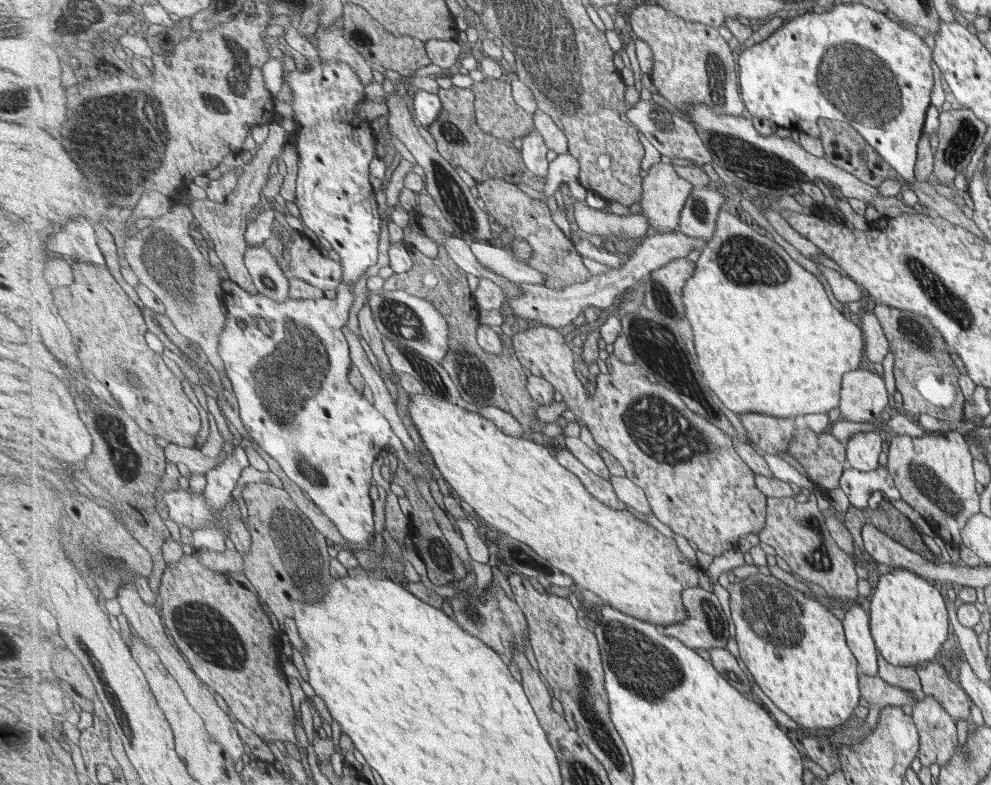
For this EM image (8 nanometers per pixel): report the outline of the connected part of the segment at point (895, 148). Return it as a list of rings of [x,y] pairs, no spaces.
[[[839,2],[831,11],[825,13],[805,14],[798,16],[788,23],[780,27],[770,37],[760,43],[748,47],[739,56],[739,82],[742,85],[742,94],[746,99],[747,110],[750,116],[757,116],[760,118],[769,118],[780,127],[786,127],[794,131],[803,131],[822,138],[822,122],[848,122],[850,126],[857,129],[862,136],[873,146],[874,150],[884,158],[892,168],[895,168],[902,177],[907,181],[906,185],[900,188],[903,195],[904,203],[907,206],[914,206],[918,202],[918,196],[910,187],[910,183],[914,181],[914,162],[916,162],[916,144],[920,144],[920,134],[922,133],[922,124],[924,124],[924,116],[926,108],[930,106],[930,92],[932,92],[932,72],[930,72],[930,60],[932,60],[934,52],[926,46],[924,40],[920,40],[920,36],[910,29],[903,26],[898,26],[896,22],[888,20],[883,12],[876,12],[874,7],[866,6],[862,3],[841,3]]]

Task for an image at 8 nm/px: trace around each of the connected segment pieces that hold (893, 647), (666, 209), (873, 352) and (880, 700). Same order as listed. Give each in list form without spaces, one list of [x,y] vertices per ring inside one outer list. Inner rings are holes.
[[[894,567],[892,571],[880,574],[878,585],[874,587],[871,625],[878,651],[888,663],[913,668],[924,660],[934,660],[940,646],[948,638],[948,612],[944,596],[922,575],[904,567]]]
[[[660,161],[656,165],[652,165],[649,175],[645,178],[644,198],[642,198],[642,213],[646,213],[650,217],[651,233],[672,233],[679,230],[682,224],[682,213],[686,209],[686,205],[694,199],[697,188],[695,184],[682,176],[676,166],[666,164]]]
[[[868,301],[866,312],[861,314],[862,331],[865,332],[865,342],[867,345],[866,356],[869,363],[882,363],[889,352],[889,343],[884,335],[883,328],[876,318],[872,309],[873,303]]]
[[[861,674],[861,689],[863,697],[879,708],[886,707],[886,705],[904,706],[904,704],[909,704],[913,706],[921,697],[921,693],[914,695],[912,691],[884,682],[879,675],[872,677],[868,674]]]

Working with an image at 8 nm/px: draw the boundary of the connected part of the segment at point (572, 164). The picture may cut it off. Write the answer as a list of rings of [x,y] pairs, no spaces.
[[[570,151],[557,155],[554,160],[550,161],[550,172],[548,172],[544,192],[540,192],[541,195],[552,197],[562,184],[568,184],[574,180],[581,182],[582,172],[582,162]]]

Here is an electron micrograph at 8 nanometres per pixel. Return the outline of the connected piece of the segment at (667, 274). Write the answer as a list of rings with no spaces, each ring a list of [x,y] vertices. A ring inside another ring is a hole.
[[[680,257],[670,261],[665,267],[655,270],[651,280],[654,283],[655,294],[670,299],[670,304],[676,310],[676,316],[686,316],[686,302],[684,302],[684,287],[688,285],[690,277],[696,273],[697,262],[688,257]]]

